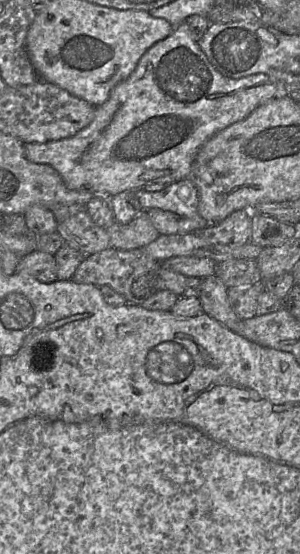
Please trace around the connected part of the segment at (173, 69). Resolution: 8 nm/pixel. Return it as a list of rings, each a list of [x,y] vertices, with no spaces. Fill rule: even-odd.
[[[183,22],[174,27],[167,38],[144,53],[130,76],[112,89],[106,102],[96,107],[94,118],[88,126],[69,138],[26,143],[25,156],[30,162],[53,167],[68,189],[108,198],[127,190],[141,190],[154,183],[168,185],[189,178],[197,154],[212,136],[245,119],[257,107],[281,92],[281,85],[263,73],[238,79],[221,74],[208,61]]]

